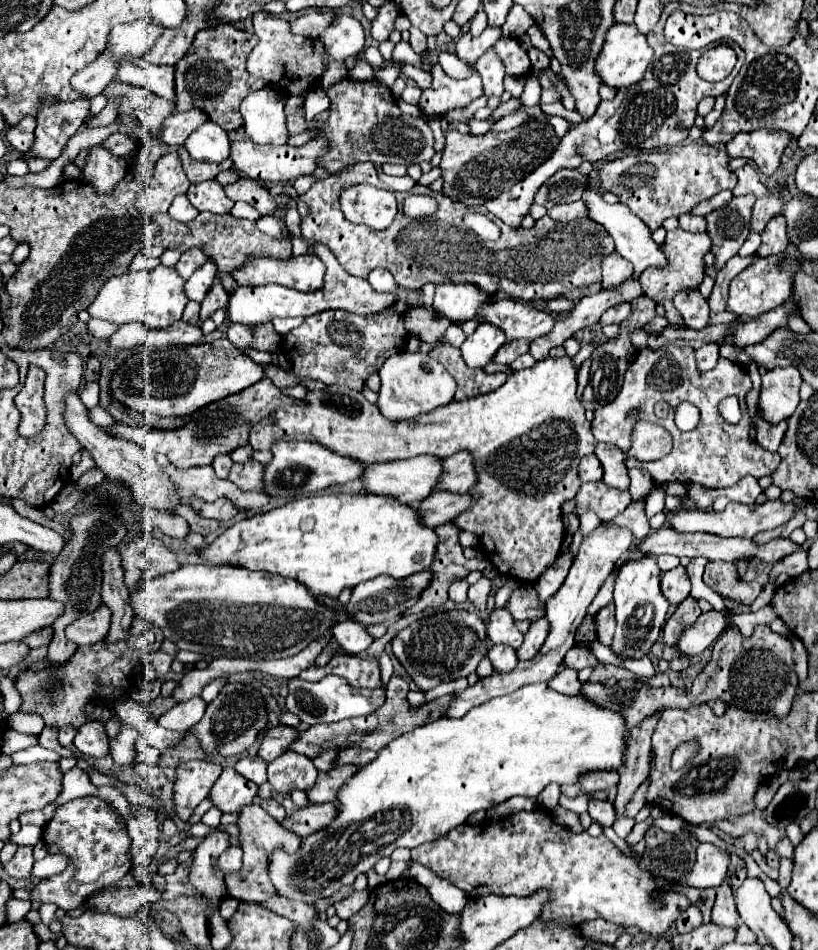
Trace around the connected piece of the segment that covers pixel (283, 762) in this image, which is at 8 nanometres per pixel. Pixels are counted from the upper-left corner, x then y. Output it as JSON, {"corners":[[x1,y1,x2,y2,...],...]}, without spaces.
{"corners":[[292,751,282,753,278,759,268,763,268,782,273,787,282,787,280,791,290,793,292,789,308,789,316,781,316,767,312,767,312,759,304,755,296,755]]}

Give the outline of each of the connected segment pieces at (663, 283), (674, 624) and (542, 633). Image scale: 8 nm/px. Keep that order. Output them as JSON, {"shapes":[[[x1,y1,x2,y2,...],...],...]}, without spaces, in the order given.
{"shapes":[[[676,229,676,231,668,231,666,233,666,241,662,243,662,251,668,259,668,263,664,267,648,267,642,275,640,275,640,285,646,297,650,297,654,303,662,303,664,299,674,299,674,295,682,289,696,289,702,279,704,279,704,263,702,257,708,253,708,235,700,233,700,235,692,235,684,229]],[[688,597,685,599,677,609,670,615,670,619,666,621,664,625,664,643,668,647,672,647,672,643,676,643,680,631,684,627,690,627,698,617,700,617,700,607,698,607,698,601,694,597]],[[546,617,534,621,534,623,530,625,530,631,528,631,526,637,524,637,524,643,520,645,520,649,516,649,518,659,520,659,520,661,528,661,528,659,532,659,532,657,538,653,538,649,542,647,542,643,546,641,548,631,550,631,550,627,548,627]]]}

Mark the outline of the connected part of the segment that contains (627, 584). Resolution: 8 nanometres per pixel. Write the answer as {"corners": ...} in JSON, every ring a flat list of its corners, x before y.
{"corners":[[638,559,636,563,626,563,620,569,620,575,614,583,614,605,616,633,610,649,620,659,642,659,658,641,668,613,668,601,660,591,660,569,656,559]]}

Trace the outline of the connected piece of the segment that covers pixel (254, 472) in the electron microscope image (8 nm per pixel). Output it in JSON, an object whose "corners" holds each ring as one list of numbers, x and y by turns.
{"corners":[[244,461,244,463,234,463,228,479,238,485,242,491,258,491,260,489,260,473,262,473,262,463,258,461]]}

